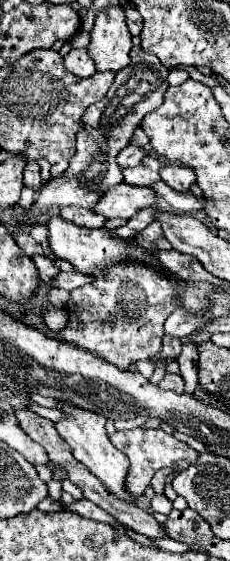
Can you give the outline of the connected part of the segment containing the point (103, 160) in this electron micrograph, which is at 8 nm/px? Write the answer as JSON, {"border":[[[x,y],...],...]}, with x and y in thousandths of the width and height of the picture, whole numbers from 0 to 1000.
{"border":[[[613,84],[570,87],[570,112],[535,119],[500,134],[500,144],[439,180],[404,184],[378,191],[378,198],[352,209],[361,230],[335,237],[335,273],[300,287],[291,305],[222,319],[204,330],[187,330],[161,340],[161,358],[222,369],[291,369],[291,365],[335,365],[396,373],[465,337],[491,330],[517,330],[535,323],[535,308],[500,287],[509,273],[570,255],[578,234],[604,226],[604,216],[657,198],[674,198],[709,184],[709,162],[735,159],[726,148],[735,123],[709,119],[665,94],[630,94]]]}

